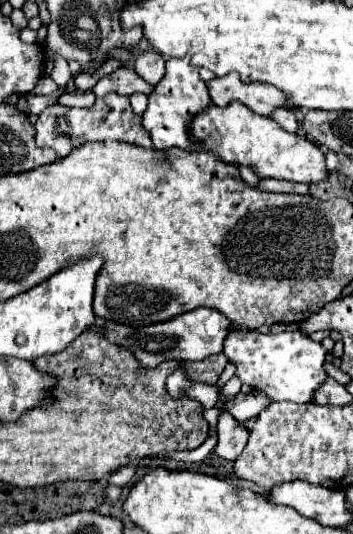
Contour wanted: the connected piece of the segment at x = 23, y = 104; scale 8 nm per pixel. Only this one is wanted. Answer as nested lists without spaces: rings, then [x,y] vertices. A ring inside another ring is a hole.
[[[25,94],[23,98],[17,100],[17,108],[19,108],[23,114],[27,114],[27,116],[31,116],[31,114],[39,114],[43,108],[55,104],[55,102],[57,102],[57,96],[59,96],[59,94],[53,94],[53,96]]]

